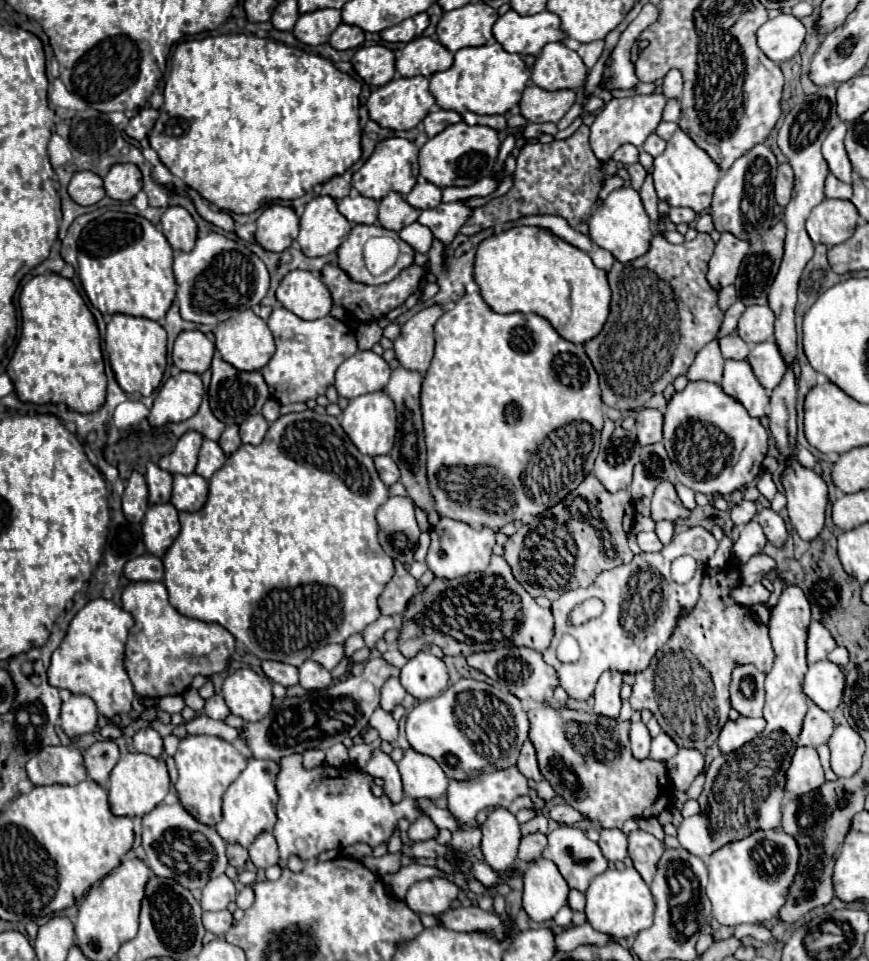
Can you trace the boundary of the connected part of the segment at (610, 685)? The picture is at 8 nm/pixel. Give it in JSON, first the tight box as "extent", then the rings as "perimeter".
{"extent":[594,671,622,719],"perimeter":[[[604,671],[594,689],[594,711],[598,715],[606,715],[618,719],[620,713],[620,687],[622,673],[620,671]]]}

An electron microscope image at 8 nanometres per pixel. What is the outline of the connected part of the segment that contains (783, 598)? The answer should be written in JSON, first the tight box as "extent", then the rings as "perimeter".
{"extent":[678,585,810,859],"perimeter":[[[790,585],[782,591],[778,605],[770,613],[768,629],[774,649],[774,665],[766,673],[764,731],[730,755],[716,757],[708,771],[702,795],[698,797],[700,815],[684,819],[678,827],[680,845],[700,859],[712,855],[726,843],[744,839],[758,829],[780,829],[782,799],[786,795],[786,767],[798,747],[802,719],[808,709],[808,697],[802,691],[806,673],[806,637],[810,623],[810,605],[802,589]]]}

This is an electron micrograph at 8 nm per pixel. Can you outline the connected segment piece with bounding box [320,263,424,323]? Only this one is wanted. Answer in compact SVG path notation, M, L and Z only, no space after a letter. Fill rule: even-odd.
M326 263L326 265L322 267L320 275L322 275L322 281L326 283L326 287L328 287L330 293L332 293L334 305L336 305L336 307L344 307L344 309L350 311L356 319L360 319L362 323L366 323L366 321L378 321L378 319L382 319L384 315L388 315L392 309L402 307L404 301L418 289L424 271L422 271L422 267L418 267L418 265L410 265L410 267L406 267L406 271L400 271L390 283L378 285L378 287L370 287L370 285L364 285L364 283L354 283L338 265L332 265L332 263Z

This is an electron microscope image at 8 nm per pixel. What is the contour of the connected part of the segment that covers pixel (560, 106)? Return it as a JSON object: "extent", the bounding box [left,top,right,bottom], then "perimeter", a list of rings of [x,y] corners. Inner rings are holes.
{"extent":[520,85,576,123],"perimeter":[[[530,85],[524,89],[520,113],[532,123],[558,123],[574,103],[576,91],[546,91],[538,85]]]}

